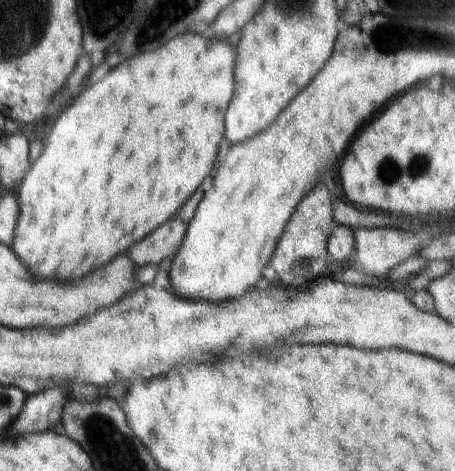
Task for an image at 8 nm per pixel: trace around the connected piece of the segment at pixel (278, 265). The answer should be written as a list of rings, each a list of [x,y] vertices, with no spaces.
[[[318,184],[308,196],[305,196],[292,213],[283,235],[279,238],[269,266],[276,270],[281,286],[306,287],[326,270],[328,237],[334,229],[332,190],[324,184]]]

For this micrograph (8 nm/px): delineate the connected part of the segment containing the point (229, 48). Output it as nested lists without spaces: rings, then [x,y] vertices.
[[[192,33],[182,34],[182,36],[174,38],[172,42],[168,42],[164,48],[160,48],[156,52],[148,52],[148,54],[142,54],[142,56],[136,56],[136,58],[128,58],[116,70],[110,70],[108,76],[104,76],[98,84],[94,84],[92,88],[86,88],[84,90],[84,100],[82,100],[82,94],[78,94],[78,98],[74,100],[72,106],[68,104],[68,108],[64,112],[60,110],[52,119],[52,122],[45,125],[48,130],[48,140],[44,143],[41,154],[31,164],[15,191],[16,199],[19,202],[19,215],[11,244],[18,258],[24,262],[24,266],[36,278],[70,282],[70,280],[82,278],[84,274],[90,274],[92,270],[108,264],[120,252],[126,252],[130,246],[134,246],[146,234],[150,234],[156,226],[160,226],[162,222],[172,218],[174,212],[178,212],[178,208],[182,208],[182,204],[194,194],[194,190],[202,184],[202,180],[214,168],[216,154],[218,154],[218,144],[224,136],[224,112],[226,112],[229,102],[234,96],[235,89],[236,45],[234,41],[205,39],[200,35],[194,36]]]

